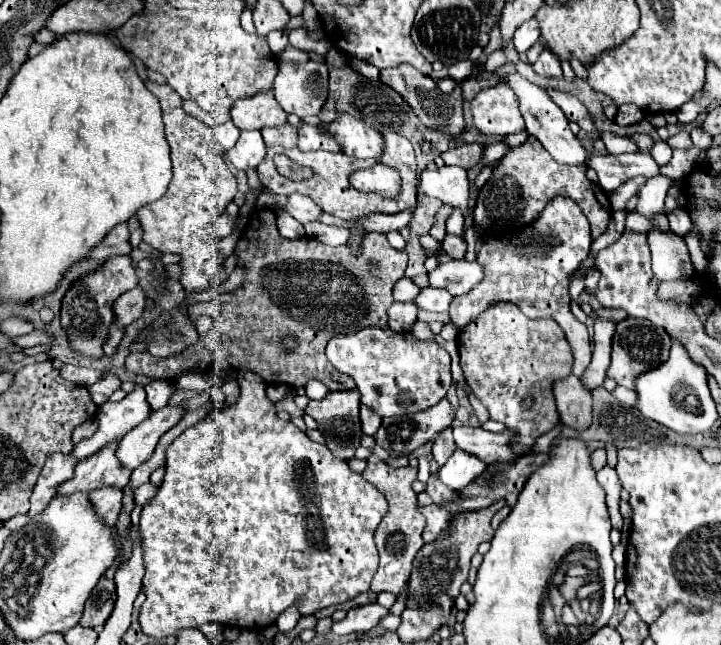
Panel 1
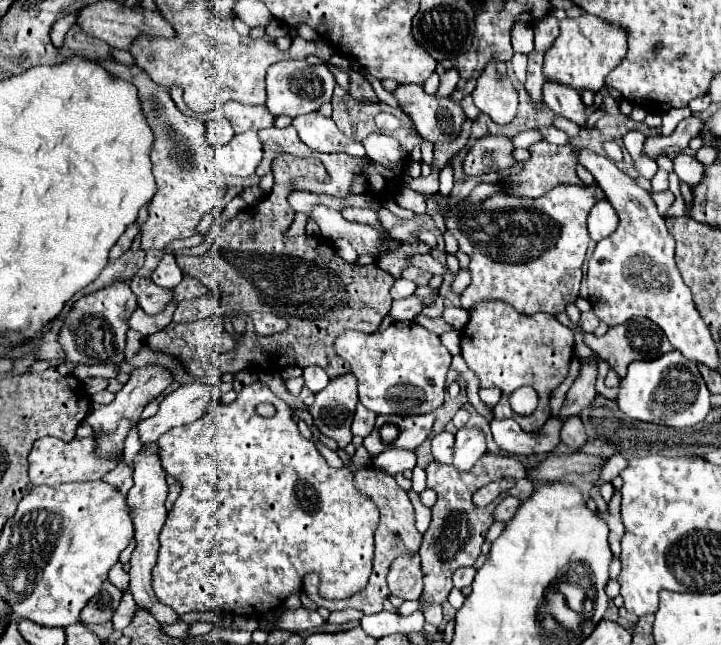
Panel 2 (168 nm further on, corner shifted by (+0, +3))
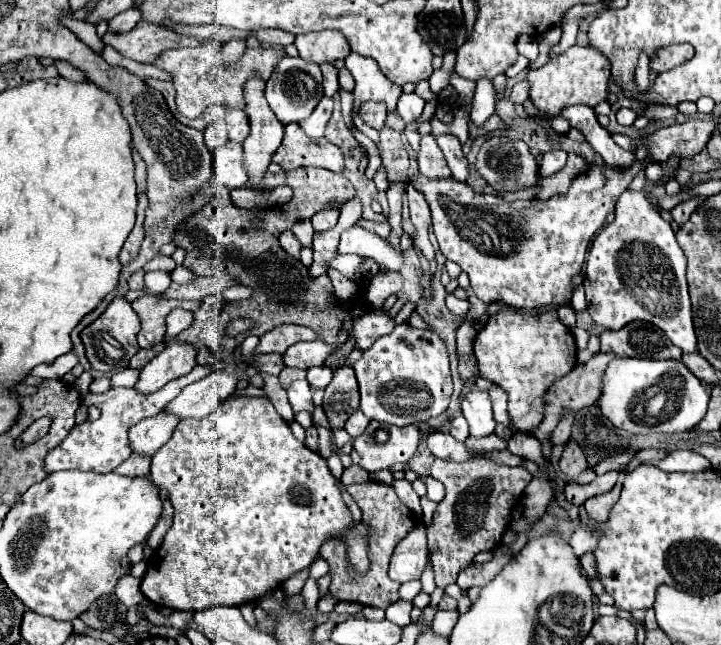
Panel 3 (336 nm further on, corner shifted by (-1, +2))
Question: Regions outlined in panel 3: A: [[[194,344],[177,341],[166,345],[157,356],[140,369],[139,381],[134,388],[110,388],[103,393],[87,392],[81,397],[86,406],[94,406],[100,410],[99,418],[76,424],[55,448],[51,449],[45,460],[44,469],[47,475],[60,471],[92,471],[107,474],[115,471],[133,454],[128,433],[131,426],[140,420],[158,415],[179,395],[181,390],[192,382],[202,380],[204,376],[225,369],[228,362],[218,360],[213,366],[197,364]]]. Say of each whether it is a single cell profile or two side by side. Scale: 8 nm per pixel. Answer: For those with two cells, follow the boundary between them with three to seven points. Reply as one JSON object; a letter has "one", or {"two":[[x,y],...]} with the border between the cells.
{"A":{"two":[[197,364],[185,374],[170,379],[150,393],[141,393],[134,386]]}}

